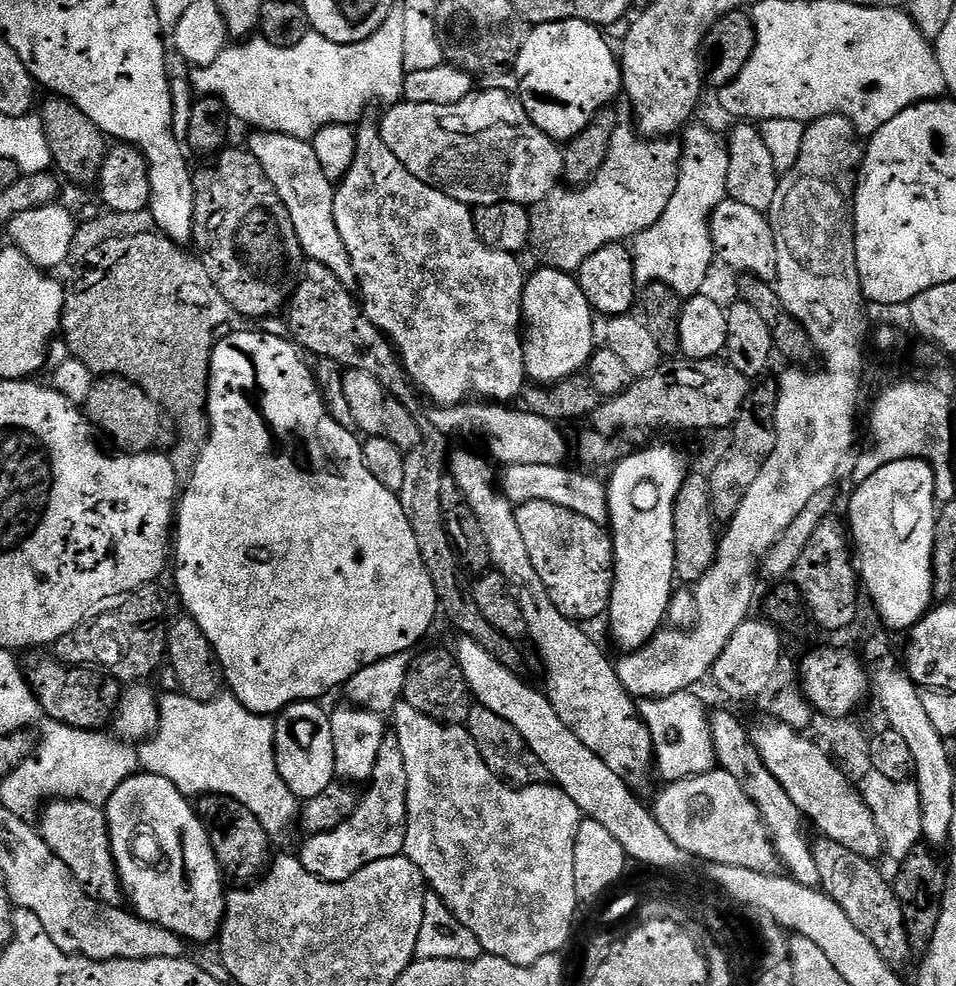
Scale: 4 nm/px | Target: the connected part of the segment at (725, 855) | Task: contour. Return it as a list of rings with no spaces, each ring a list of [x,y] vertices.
[[[713,770],[689,776],[687,780],[673,780],[663,787],[656,796],[656,805],[652,804],[650,809],[674,845],[687,852],[689,857],[701,856],[709,865],[745,867],[746,870],[758,871],[759,874],[777,875],[781,871],[780,857],[776,855],[776,848],[772,845],[772,837],[768,834],[762,814],[755,802],[744,793],[734,774]]]

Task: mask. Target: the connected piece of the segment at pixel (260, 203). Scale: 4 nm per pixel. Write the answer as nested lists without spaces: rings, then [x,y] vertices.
[[[232,147],[215,153],[214,159],[208,162],[213,164],[195,169],[192,178],[194,226],[191,243],[196,244],[195,255],[200,257],[206,274],[210,274],[210,282],[214,282],[218,294],[230,302],[237,317],[272,316],[287,305],[294,291],[294,281],[302,264],[300,243],[294,234],[290,214],[282,198],[278,198],[278,190],[274,190],[270,178],[266,178],[266,170],[262,170],[258,158],[254,158],[247,147]]]

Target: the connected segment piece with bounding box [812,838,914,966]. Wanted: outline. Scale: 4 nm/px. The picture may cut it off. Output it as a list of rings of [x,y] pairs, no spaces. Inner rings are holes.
[[[827,838],[817,841],[812,844],[812,853],[814,866],[818,866],[819,887],[846,912],[847,918],[874,944],[888,964],[900,966],[908,955],[913,955],[914,949],[908,940],[904,911],[889,877],[887,880],[873,861],[854,854],[854,850],[846,850],[846,846]]]

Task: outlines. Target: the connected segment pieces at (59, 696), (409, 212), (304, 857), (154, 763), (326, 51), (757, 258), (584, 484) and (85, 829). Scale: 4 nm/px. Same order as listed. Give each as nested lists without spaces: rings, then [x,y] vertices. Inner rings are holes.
[[[55,658],[38,661],[32,669],[27,669],[26,675],[45,717],[68,724],[71,728],[99,729],[99,724],[109,719],[122,691],[121,681],[103,670],[92,666],[69,666]]]
[[[363,124],[355,129],[356,153],[344,179],[335,185],[332,202],[334,222],[352,263],[355,287],[360,287],[358,300],[365,316],[392,341],[409,381],[428,395],[433,405],[463,404],[469,398],[515,401],[526,380],[522,339],[526,272],[520,269],[519,259],[511,252],[486,246],[478,238],[476,218],[469,205],[414,178],[394,158],[379,127]]]
[[[395,734],[385,735],[368,786],[368,793],[359,797],[359,803],[348,820],[328,832],[307,837],[305,844],[298,849],[302,866],[306,866],[310,874],[330,882],[342,882],[358,874],[358,870],[370,862],[403,853],[408,829],[406,766]]]
[[[164,694],[159,697],[158,701],[159,720],[156,723],[156,731],[139,745],[141,764],[139,767],[143,771],[174,782],[174,786],[178,786],[178,790],[189,798],[196,798],[201,794],[211,794],[213,796],[229,796],[238,802],[242,802],[242,806],[246,806],[246,810],[250,810],[250,814],[254,814],[254,818],[258,818],[258,822],[262,822],[262,826],[268,831],[269,837],[276,838],[276,836],[282,835],[291,824],[293,826],[298,816],[296,795],[290,790],[290,786],[286,786],[286,782],[282,782],[282,778],[278,774],[275,755],[264,756],[264,748],[271,749],[276,743],[276,721],[273,717],[259,716],[250,710],[246,710],[246,706],[239,704],[236,697],[231,694],[221,694],[214,700],[192,700],[183,694]]]
[[[397,4],[390,10],[386,22],[382,22],[370,38],[357,44],[339,44],[330,42],[325,36],[309,34],[296,46],[279,48],[263,38],[248,38],[225,47],[224,52],[210,62],[210,66],[193,67],[190,83],[200,96],[218,97],[235,119],[237,116],[242,123],[249,124],[249,129],[281,132],[299,140],[311,141],[312,135],[327,124],[355,125],[371,100],[381,100],[384,106],[401,103],[406,75],[402,58],[405,50],[406,14],[403,5]]]
[[[729,198],[723,200],[712,212],[708,222],[712,235],[712,250],[717,261],[737,268],[737,273],[756,276],[769,282],[776,279],[776,247],[774,234],[767,215],[753,207],[744,206]]]
[[[507,464],[499,473],[498,487],[514,506],[530,501],[554,502],[554,506],[574,510],[574,514],[582,514],[582,518],[590,518],[601,526],[607,525],[609,523],[608,490],[605,481],[595,480],[584,472],[575,472],[568,467]]]
[[[57,798],[39,813],[39,820],[38,831],[40,837],[46,842],[46,846],[50,846],[50,850],[55,856],[62,858],[62,862],[66,862],[66,870],[70,870],[70,874],[78,882],[78,886],[82,886],[82,890],[98,902],[113,906],[119,905],[122,900],[122,889],[120,878],[116,874],[116,863],[112,858],[112,843],[108,834],[108,818],[105,809],[81,800]]]

